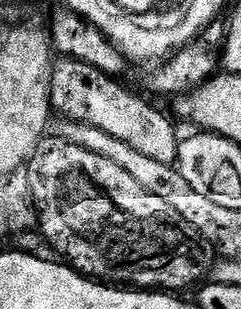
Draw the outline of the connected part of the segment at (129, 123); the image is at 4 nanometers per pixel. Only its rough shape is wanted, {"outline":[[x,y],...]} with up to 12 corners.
{"outline":[[84,61],[50,69],[50,106],[167,166],[180,136]]}

